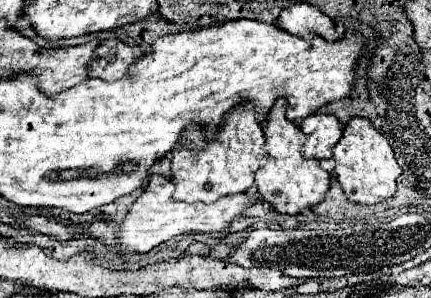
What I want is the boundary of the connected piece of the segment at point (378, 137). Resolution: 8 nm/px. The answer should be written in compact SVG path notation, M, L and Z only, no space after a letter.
M352 117L344 125L344 137L336 143L332 151L336 161L334 173L338 175L338 183L350 201L374 205L394 195L396 179L402 173L402 169L396 163L388 139L378 129L374 129L374 125L366 117Z

